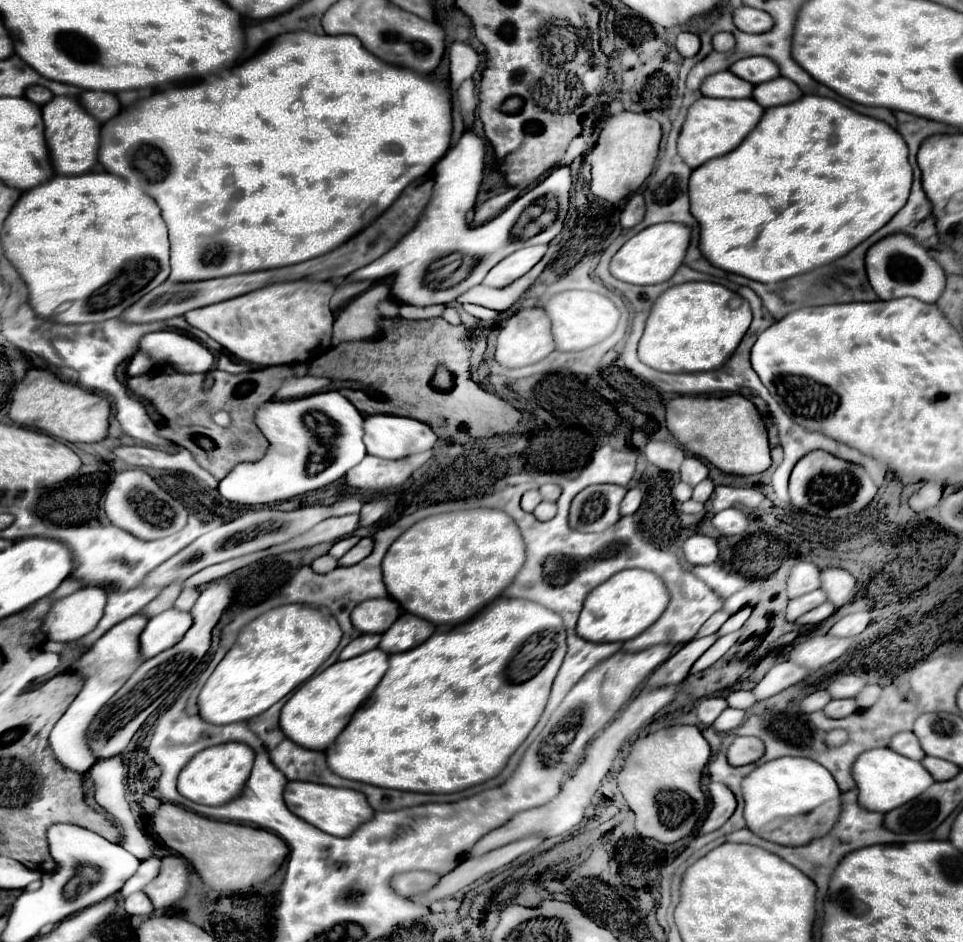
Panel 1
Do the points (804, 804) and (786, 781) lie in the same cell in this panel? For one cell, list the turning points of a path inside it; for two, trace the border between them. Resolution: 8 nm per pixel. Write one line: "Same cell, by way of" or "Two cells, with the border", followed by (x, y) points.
Same cell, by way of (804, 790)

